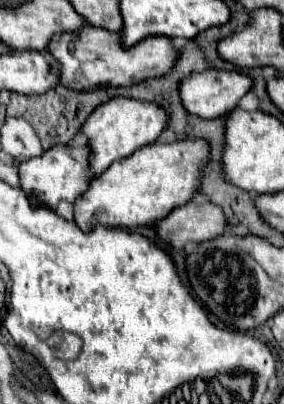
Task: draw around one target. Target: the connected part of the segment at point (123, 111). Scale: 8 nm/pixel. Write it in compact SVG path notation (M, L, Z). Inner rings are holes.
M112 98L110 102L98 106L78 130L86 138L86 146L90 148L92 178L98 178L112 162L128 158L130 154L134 154L134 150L156 142L164 126L166 126L166 110L162 110L152 102L138 102L132 98Z

